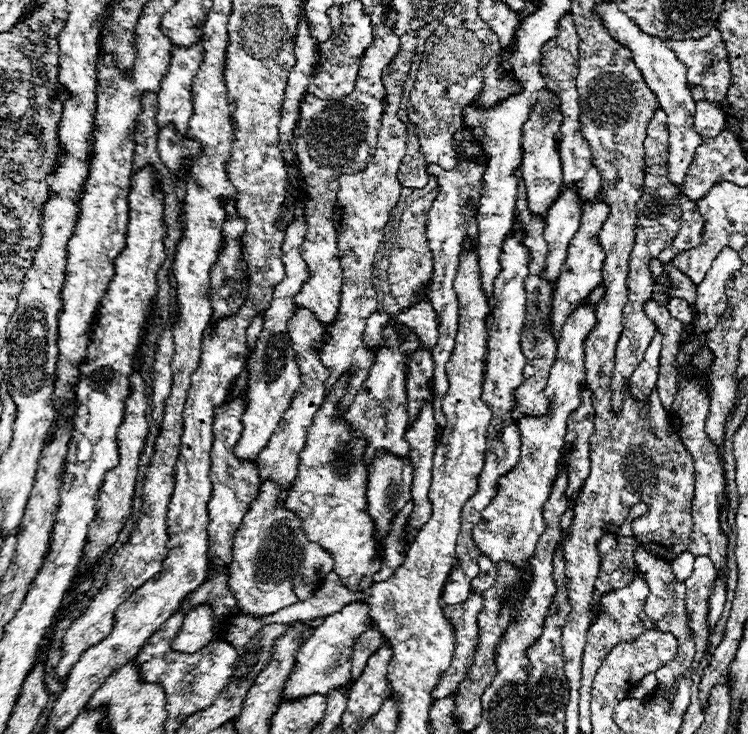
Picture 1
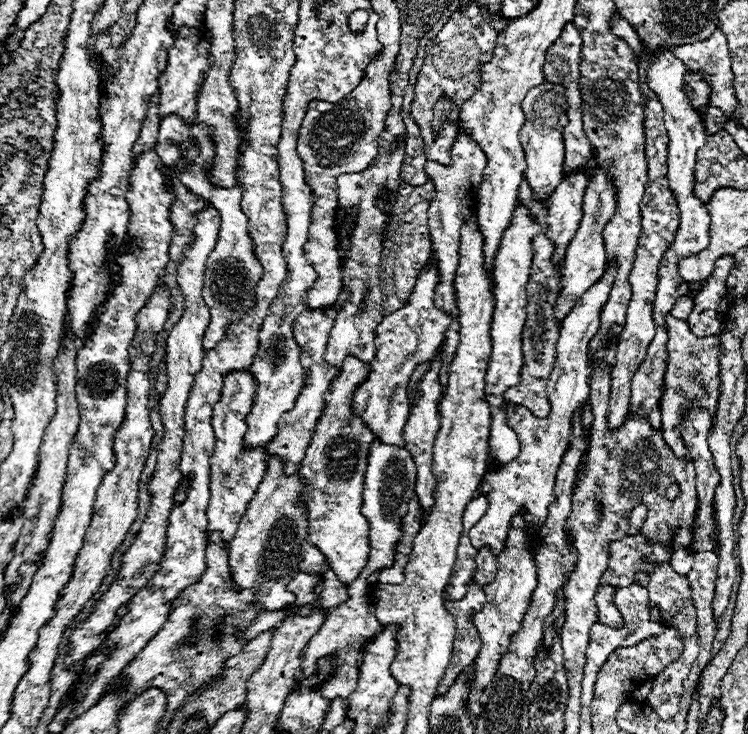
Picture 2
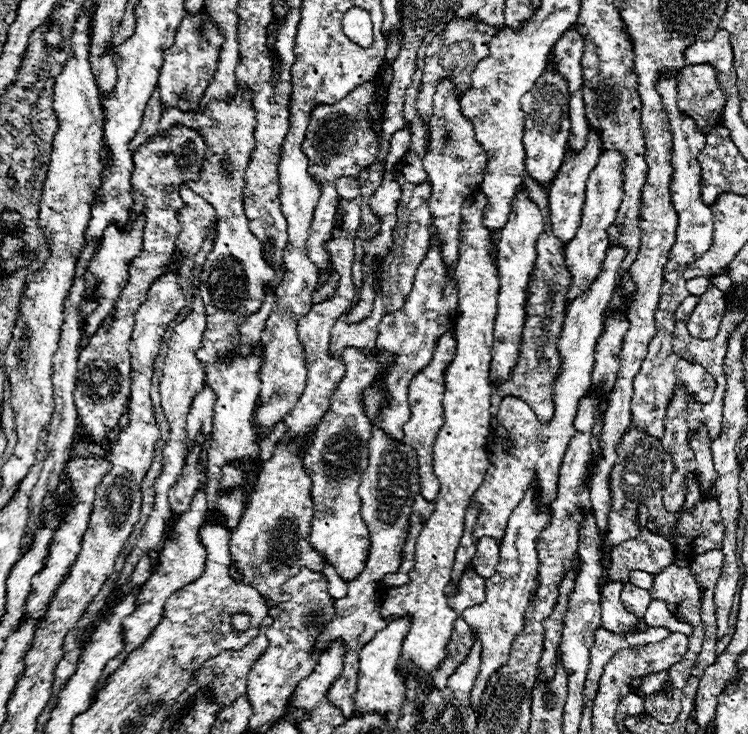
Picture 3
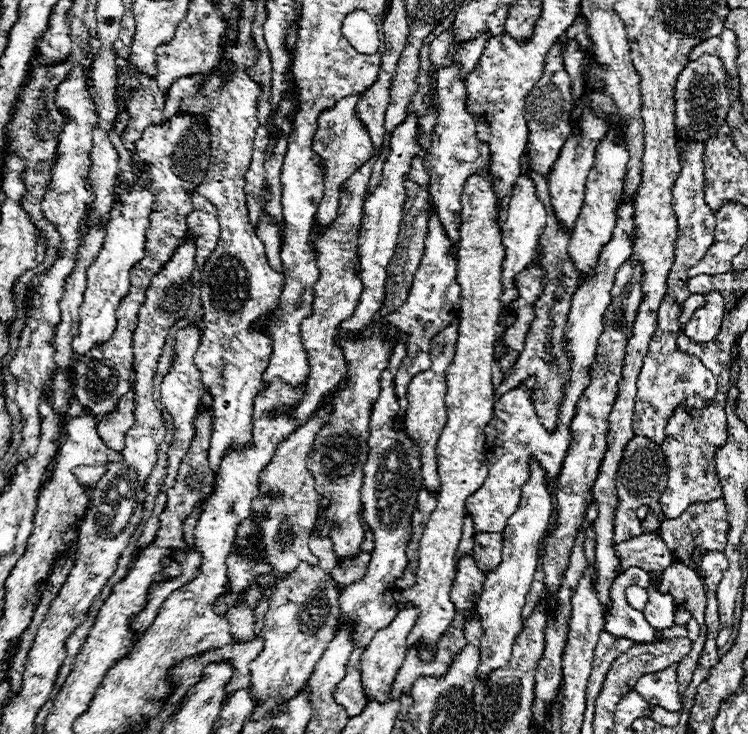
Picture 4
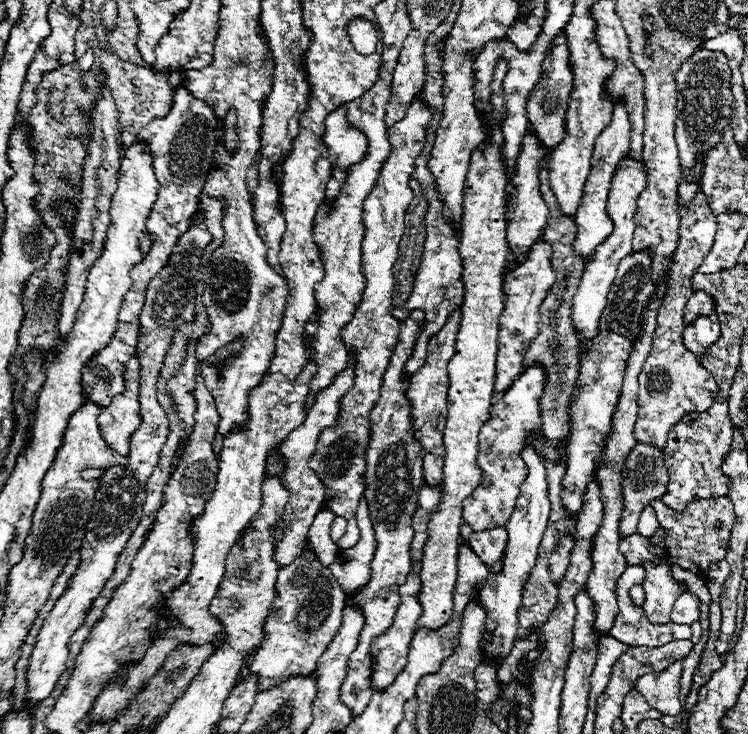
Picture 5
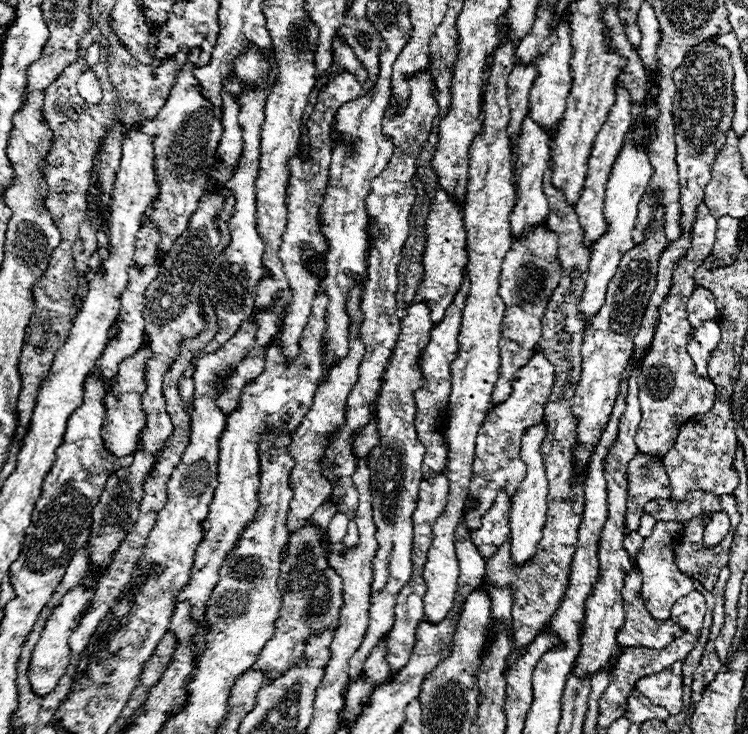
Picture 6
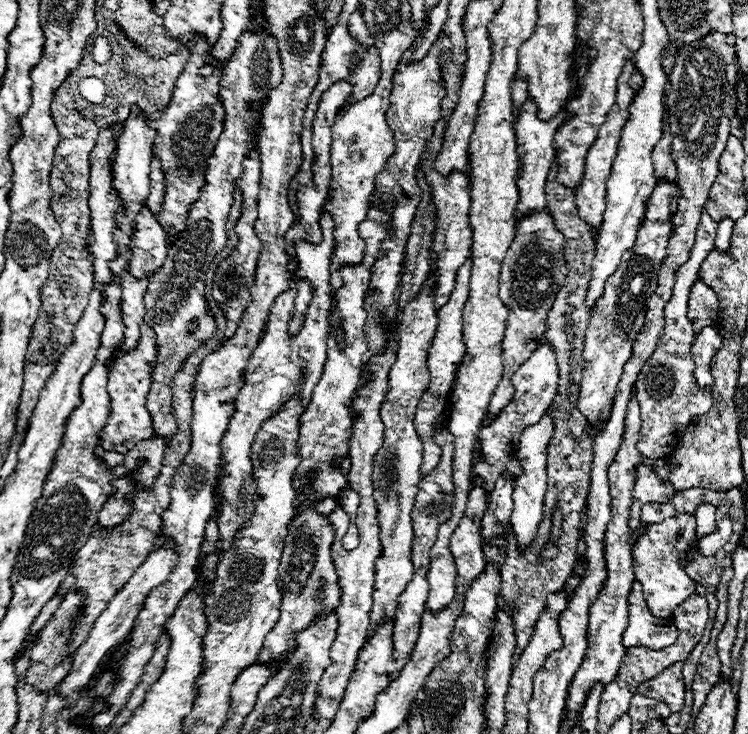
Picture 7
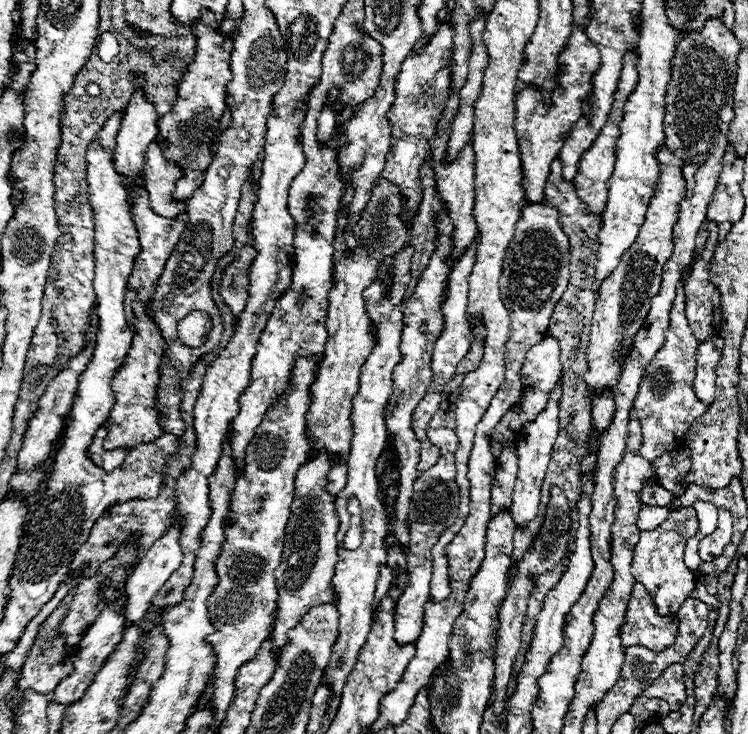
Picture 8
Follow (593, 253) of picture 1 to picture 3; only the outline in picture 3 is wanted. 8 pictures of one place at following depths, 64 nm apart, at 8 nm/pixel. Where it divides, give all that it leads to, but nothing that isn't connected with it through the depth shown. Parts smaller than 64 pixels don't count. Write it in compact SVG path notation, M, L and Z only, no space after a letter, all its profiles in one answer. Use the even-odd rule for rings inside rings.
M616 150L610 152L602 152L598 158L596 168L590 172L588 176L588 184L586 184L586 202L582 208L582 220L578 226L576 236L566 244L566 266L572 274L572 286L568 290L566 296L566 306L570 306L570 302L574 298L578 298L596 278L600 272L600 266L606 258L606 250L608 250L608 226L614 222L616 212L620 208L622 202L622 154Z

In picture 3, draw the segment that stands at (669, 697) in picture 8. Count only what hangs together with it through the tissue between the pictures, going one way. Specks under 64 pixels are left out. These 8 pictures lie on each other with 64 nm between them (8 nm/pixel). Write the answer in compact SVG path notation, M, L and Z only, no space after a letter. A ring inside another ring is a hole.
M660 672L660 674L650 674L646 678L642 678L636 694L638 696L648 696L648 694L654 694L656 690L662 690L662 684L668 682L668 672Z

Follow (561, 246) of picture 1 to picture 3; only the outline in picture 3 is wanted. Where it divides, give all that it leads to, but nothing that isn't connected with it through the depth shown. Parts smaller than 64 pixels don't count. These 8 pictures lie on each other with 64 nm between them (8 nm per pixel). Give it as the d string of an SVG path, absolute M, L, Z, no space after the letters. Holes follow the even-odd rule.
M592 130L588 134L588 144L586 148L580 152L580 154L572 154L572 152L566 152L564 156L564 162L556 174L556 180L548 192L548 208L550 208L550 224L552 224L552 234L556 238L562 238L564 244L568 244L578 226L580 226L580 218L582 218L582 206L584 206L584 190L586 190L586 180L592 172L592 168L596 166L598 162L598 156L600 156L600 138L598 134Z

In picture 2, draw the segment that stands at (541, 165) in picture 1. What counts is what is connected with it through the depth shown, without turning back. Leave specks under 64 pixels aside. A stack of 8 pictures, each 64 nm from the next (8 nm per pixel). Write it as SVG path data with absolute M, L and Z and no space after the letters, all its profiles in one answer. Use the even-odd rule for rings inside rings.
M544 82L526 94L522 108L526 112L526 122L524 122L522 134L520 134L520 142L526 152L524 178L530 182L534 198L540 202L546 202L550 198L550 194L556 190L556 186L562 182L562 176L564 176L564 170L562 170L562 164L564 164L562 128L568 124L564 88L560 84Z

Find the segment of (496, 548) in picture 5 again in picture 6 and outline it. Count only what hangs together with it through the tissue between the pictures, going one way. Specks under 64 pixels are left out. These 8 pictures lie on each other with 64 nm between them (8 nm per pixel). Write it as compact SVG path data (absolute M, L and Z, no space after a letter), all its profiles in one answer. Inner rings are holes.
M498 492L496 504L490 512L482 518L482 528L472 532L472 542L478 546L478 552L488 560L492 558L498 548L508 540L508 516L510 516L510 500L504 492Z

